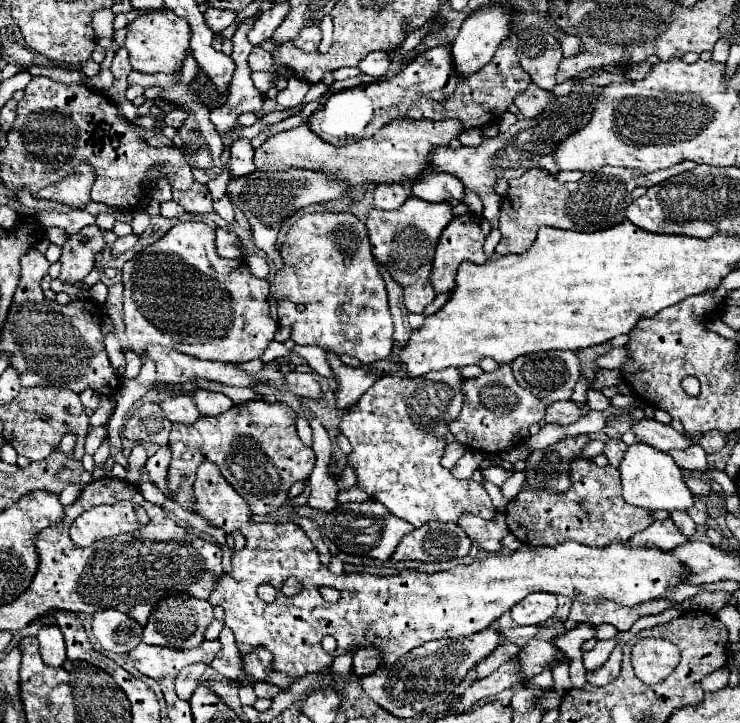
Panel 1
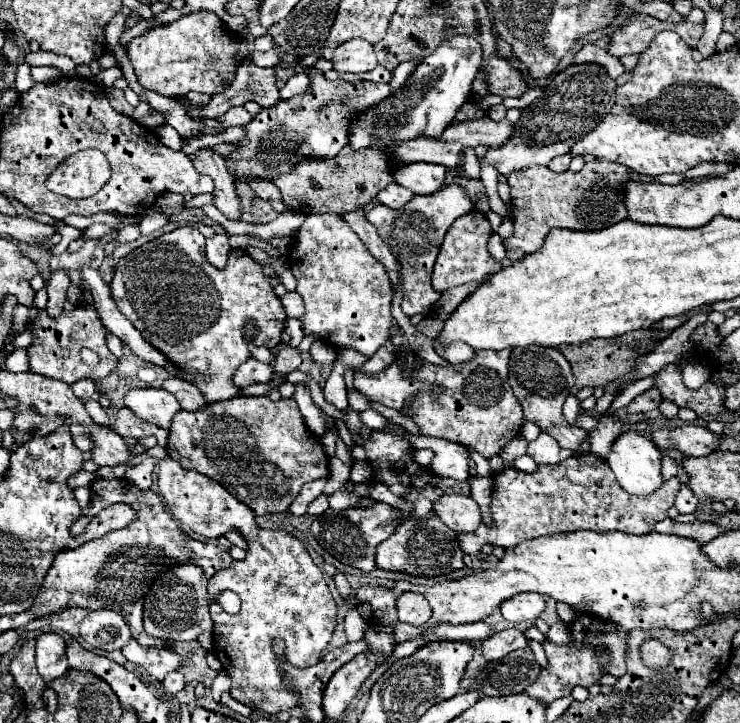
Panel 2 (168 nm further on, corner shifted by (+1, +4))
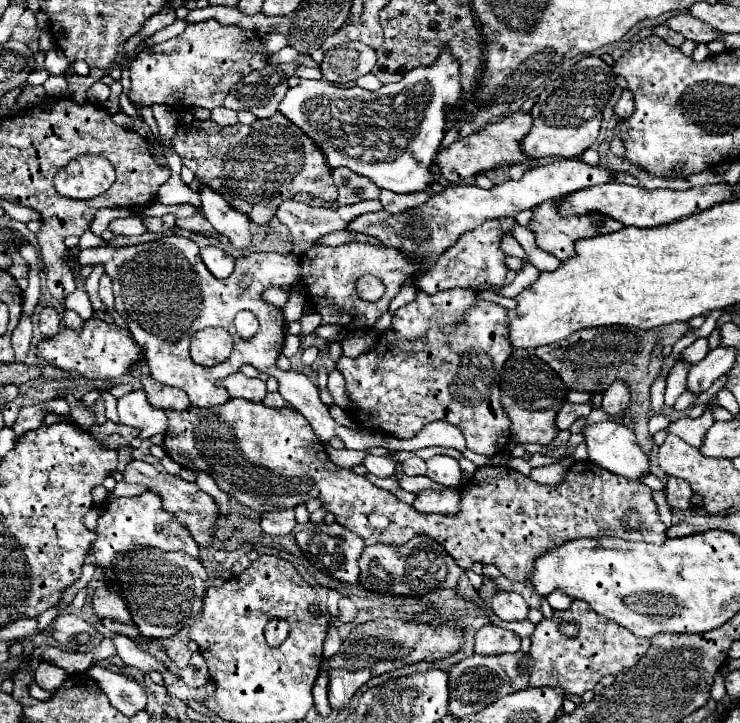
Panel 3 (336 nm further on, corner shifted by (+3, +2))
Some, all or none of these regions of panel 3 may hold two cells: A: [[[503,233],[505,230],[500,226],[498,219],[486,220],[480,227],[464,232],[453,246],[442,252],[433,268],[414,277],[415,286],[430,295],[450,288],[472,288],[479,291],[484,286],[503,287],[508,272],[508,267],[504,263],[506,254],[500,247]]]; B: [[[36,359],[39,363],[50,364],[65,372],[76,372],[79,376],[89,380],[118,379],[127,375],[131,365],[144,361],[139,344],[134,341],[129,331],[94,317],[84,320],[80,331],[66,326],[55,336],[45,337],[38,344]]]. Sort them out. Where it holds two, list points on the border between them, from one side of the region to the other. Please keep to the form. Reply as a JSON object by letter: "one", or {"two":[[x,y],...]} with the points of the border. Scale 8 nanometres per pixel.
{"A":"one","B":"one"}

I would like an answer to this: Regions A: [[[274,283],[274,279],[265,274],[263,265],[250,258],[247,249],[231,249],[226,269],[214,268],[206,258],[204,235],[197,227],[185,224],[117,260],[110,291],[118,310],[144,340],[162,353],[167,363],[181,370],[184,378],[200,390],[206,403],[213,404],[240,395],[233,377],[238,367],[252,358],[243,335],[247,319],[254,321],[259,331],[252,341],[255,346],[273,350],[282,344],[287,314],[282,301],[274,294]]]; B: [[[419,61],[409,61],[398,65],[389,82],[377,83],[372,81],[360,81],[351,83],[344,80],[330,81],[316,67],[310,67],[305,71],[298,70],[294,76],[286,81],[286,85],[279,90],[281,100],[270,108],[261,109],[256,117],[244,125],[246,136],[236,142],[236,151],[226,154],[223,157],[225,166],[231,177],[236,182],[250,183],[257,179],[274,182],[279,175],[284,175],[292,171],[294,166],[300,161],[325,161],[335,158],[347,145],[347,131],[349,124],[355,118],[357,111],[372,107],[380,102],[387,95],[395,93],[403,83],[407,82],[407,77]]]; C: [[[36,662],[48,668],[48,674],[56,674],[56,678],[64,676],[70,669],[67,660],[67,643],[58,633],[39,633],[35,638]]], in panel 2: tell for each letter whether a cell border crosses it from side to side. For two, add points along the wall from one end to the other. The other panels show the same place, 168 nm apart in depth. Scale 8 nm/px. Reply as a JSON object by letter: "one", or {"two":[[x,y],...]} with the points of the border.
{"A":"one","B":{"two":[[304,72],[309,75],[310,79],[308,90],[298,96],[282,98]]},"C":"one"}

